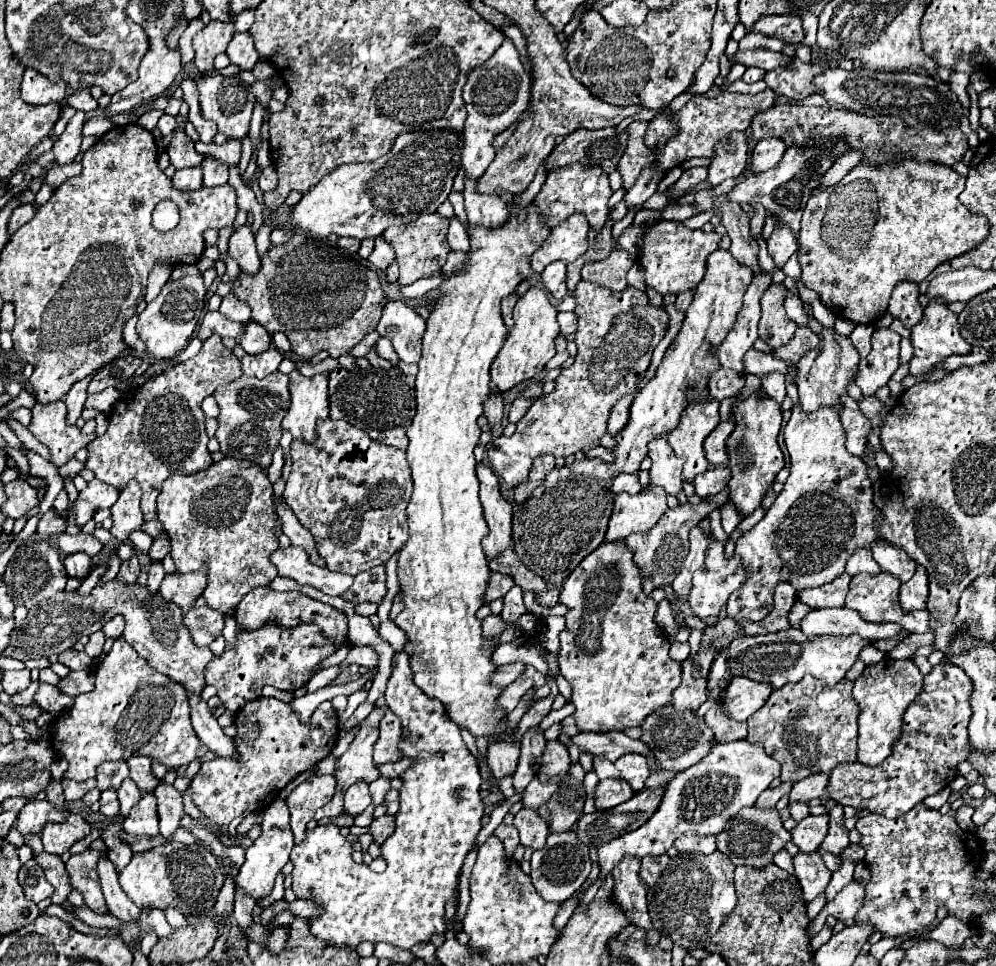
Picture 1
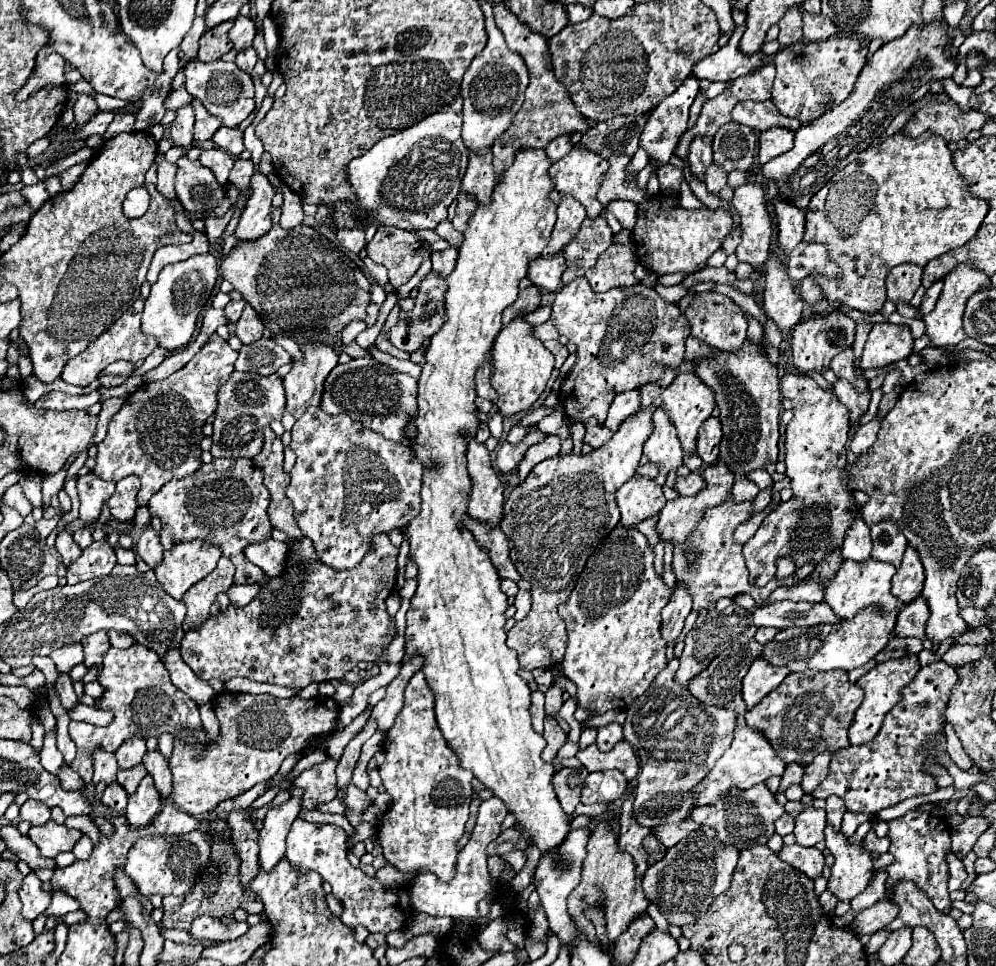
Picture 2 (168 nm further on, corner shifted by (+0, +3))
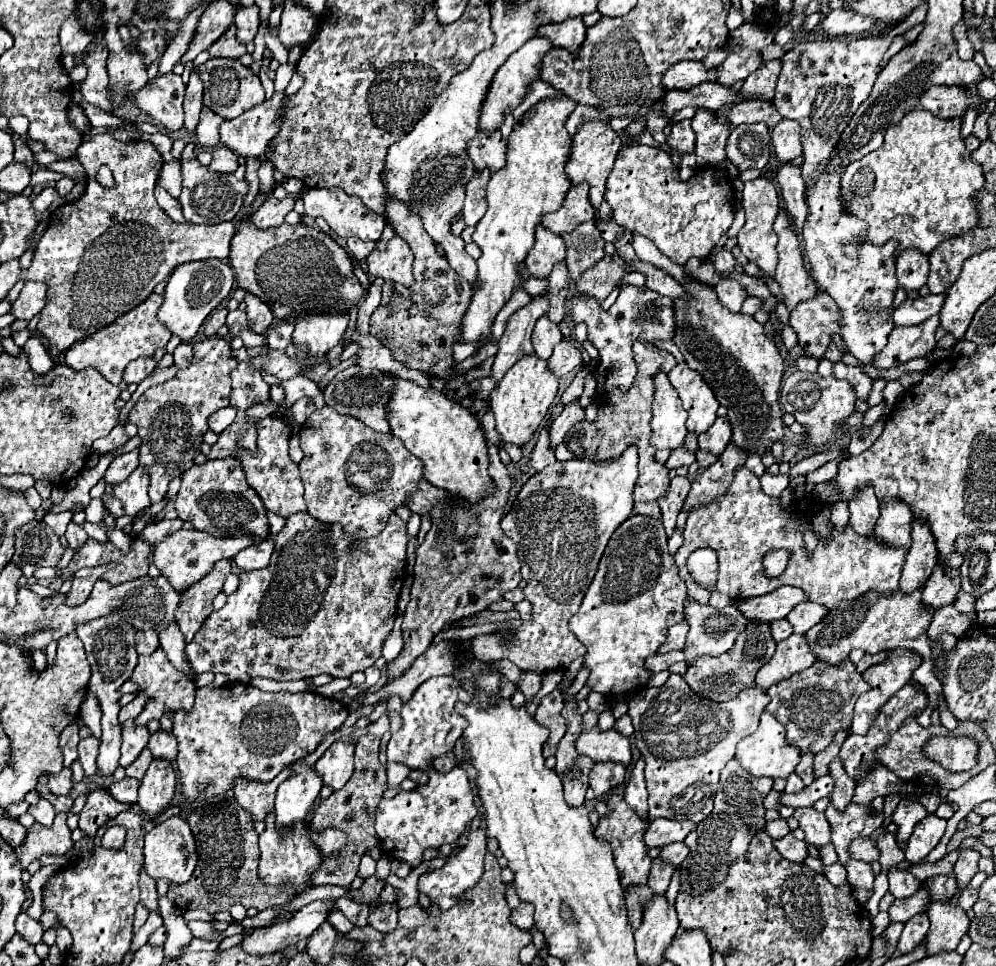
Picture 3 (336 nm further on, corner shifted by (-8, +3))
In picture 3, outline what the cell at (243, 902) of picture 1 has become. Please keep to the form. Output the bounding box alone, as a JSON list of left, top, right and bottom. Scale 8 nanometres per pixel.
[234,764,293,821]

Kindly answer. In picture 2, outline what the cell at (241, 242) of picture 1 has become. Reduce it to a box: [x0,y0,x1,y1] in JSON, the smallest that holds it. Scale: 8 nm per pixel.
[234,173,274,241]

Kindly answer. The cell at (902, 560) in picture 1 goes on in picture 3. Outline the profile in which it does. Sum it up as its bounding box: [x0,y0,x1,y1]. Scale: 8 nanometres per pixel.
[874,501,912,547]

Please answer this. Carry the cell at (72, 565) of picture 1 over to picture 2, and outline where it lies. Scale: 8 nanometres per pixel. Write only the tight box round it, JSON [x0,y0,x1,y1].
[56,531,82,565]

